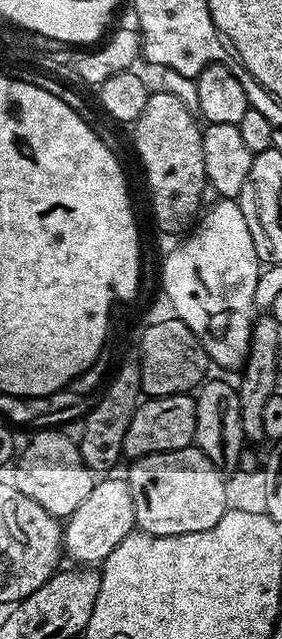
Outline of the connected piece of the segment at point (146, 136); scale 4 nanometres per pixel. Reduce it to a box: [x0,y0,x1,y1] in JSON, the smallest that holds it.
[133,88,207,235]

